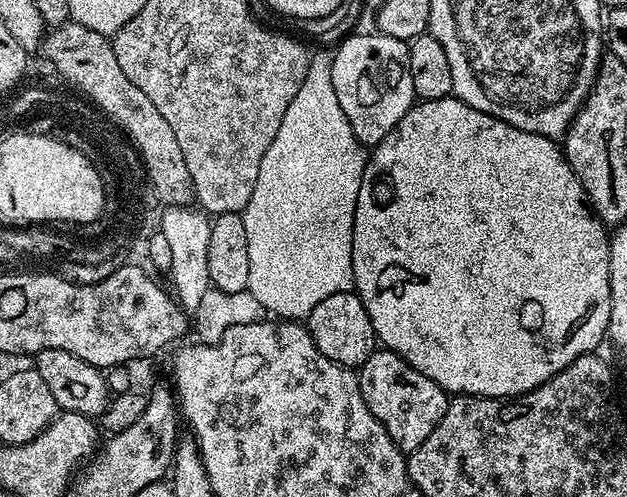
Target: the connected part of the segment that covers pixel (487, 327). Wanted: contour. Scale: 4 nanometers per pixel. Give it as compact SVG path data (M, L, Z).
M454 95L422 100L414 103L399 118L391 134L368 153L359 202L355 202L353 287L367 310L367 318L371 318L378 341L419 370L419 374L427 374L446 393L516 398L571 366L575 358L596 353L601 340L603 344L606 339L611 318L609 236L606 225L593 215L583 186L565 161L562 145L556 139L519 130L491 114L483 114L483 110L475 110L475 106L467 106L467 102Z

